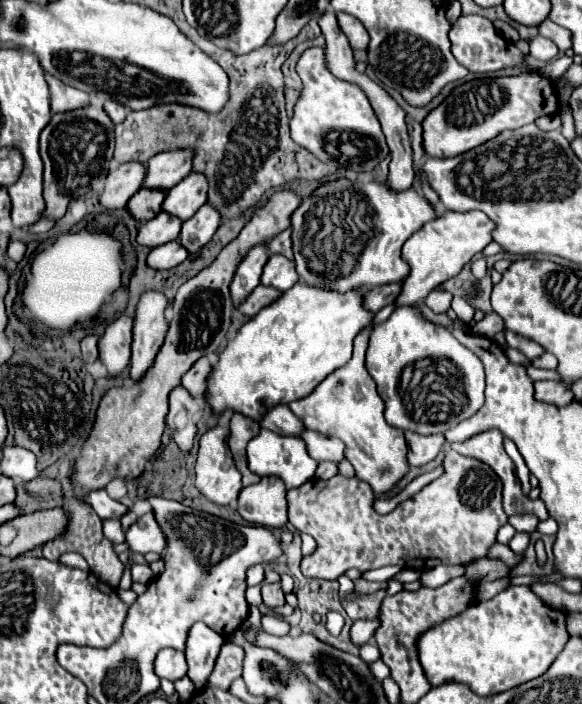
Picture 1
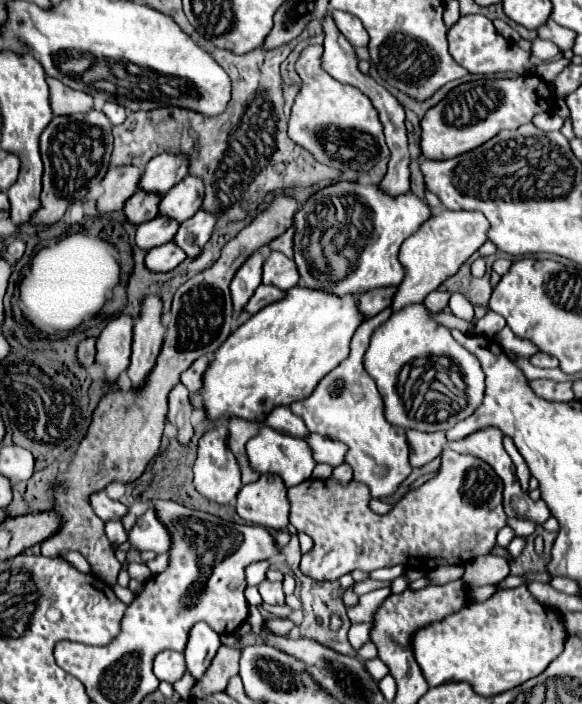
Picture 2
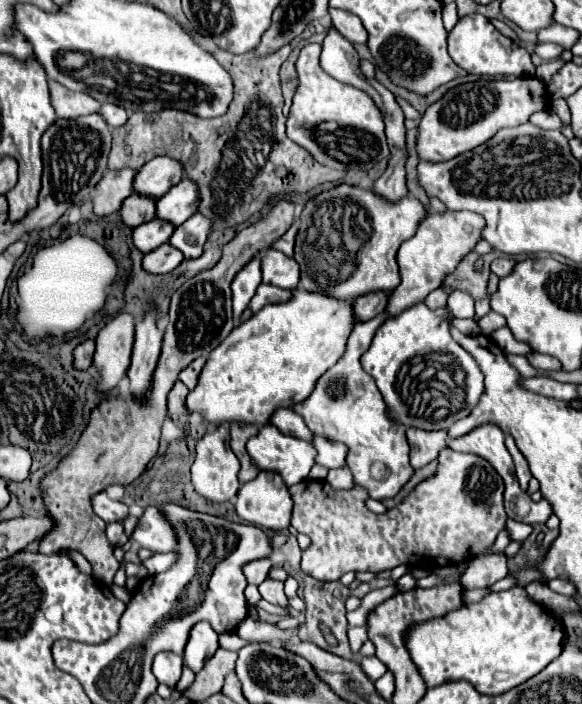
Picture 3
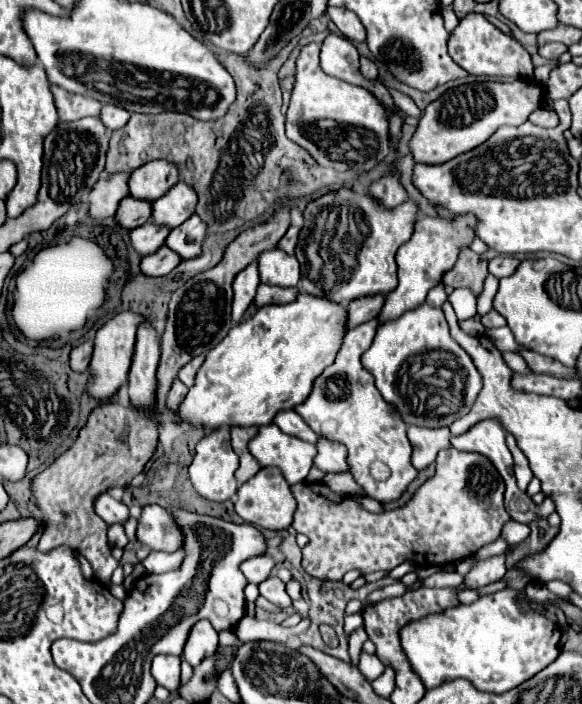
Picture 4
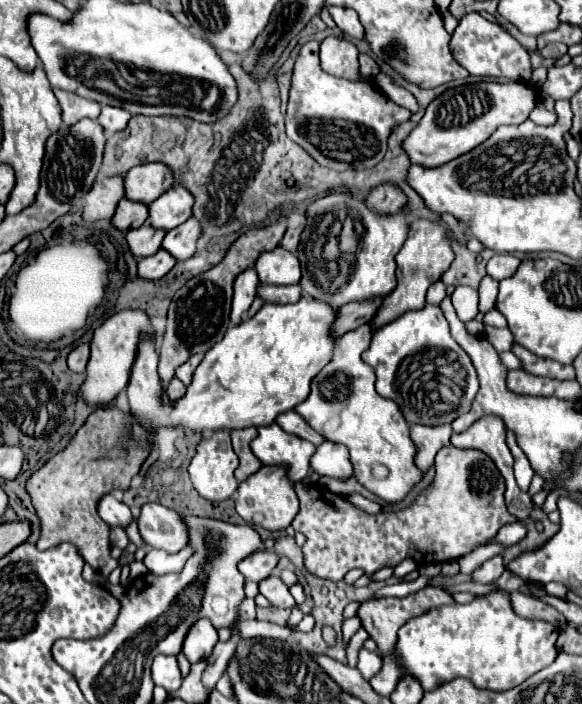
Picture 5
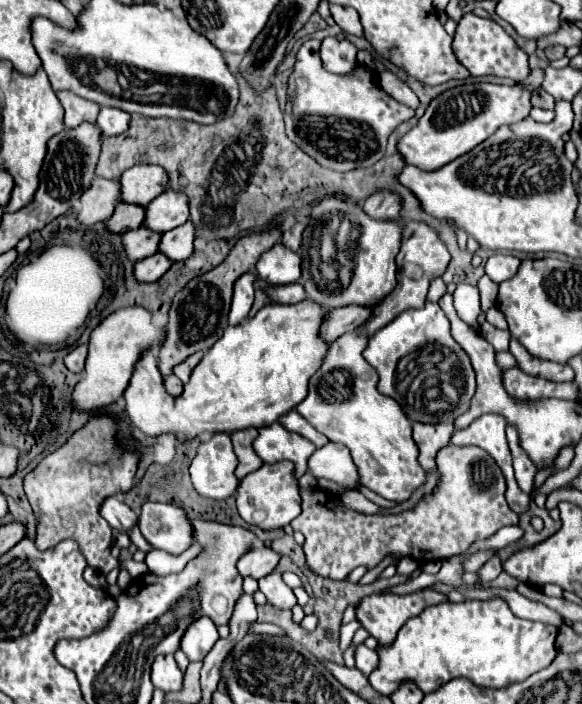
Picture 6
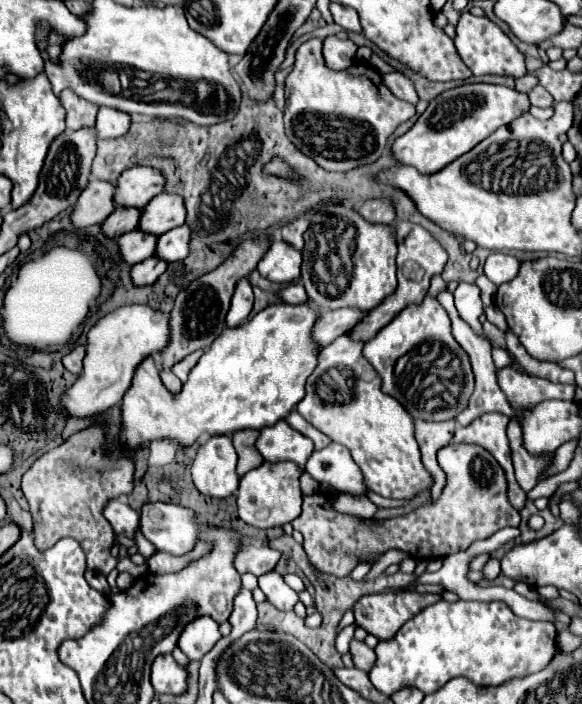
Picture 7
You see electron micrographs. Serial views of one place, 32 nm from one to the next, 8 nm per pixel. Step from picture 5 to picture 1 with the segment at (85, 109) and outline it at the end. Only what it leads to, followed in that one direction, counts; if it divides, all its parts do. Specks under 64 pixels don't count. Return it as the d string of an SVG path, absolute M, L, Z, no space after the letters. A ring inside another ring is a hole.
M46 76L46 82L50 86L50 106L52 106L52 112L56 112L56 114L72 112L72 110L86 108L90 104L90 96L86 92L76 90L72 86L66 86L60 80L56 80L54 76Z

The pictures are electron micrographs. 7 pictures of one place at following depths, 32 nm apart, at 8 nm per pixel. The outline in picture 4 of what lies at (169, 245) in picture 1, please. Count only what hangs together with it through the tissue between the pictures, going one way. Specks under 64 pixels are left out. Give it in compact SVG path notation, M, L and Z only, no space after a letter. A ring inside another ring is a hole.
M160 248L158 252L144 256L140 260L140 272L144 276L156 278L156 276L166 276L168 272L172 272L172 268L176 268L176 264L180 262L180 256L176 256L170 248Z

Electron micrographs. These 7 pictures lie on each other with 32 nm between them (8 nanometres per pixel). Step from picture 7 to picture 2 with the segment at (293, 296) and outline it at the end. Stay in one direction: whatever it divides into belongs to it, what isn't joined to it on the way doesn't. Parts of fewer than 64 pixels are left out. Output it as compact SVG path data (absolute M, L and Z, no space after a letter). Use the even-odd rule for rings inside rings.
M260 284L260 286L256 288L256 292L254 292L254 296L250 298L246 310L248 310L250 314L256 314L256 312L262 310L264 306L268 306L268 304L272 304L272 302L278 302L278 300L282 300L284 296L286 296L284 290L280 290L280 288L276 288L276 286Z

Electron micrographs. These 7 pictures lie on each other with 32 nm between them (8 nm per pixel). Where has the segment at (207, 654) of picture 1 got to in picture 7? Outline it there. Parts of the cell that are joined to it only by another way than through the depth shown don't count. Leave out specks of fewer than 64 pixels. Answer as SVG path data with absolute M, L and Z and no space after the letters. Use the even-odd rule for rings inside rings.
M198 616L196 620L188 622L178 638L178 648L190 658L200 660L206 652L214 648L214 644L222 638L218 630L218 622L212 616Z

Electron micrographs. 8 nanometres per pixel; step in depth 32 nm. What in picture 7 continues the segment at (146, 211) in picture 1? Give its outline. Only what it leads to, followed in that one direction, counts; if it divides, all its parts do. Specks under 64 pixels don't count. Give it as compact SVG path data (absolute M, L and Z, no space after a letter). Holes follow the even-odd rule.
M116 208L102 224L100 230L106 238L118 238L136 228L136 220L140 216L138 208Z

